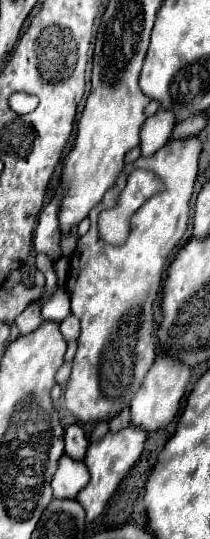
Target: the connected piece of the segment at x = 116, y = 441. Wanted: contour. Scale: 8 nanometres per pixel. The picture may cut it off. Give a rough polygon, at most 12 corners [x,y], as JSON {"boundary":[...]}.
{"boundary":[[133,424],[91,440],[91,480],[77,494],[93,522],[139,460],[147,432]]}

